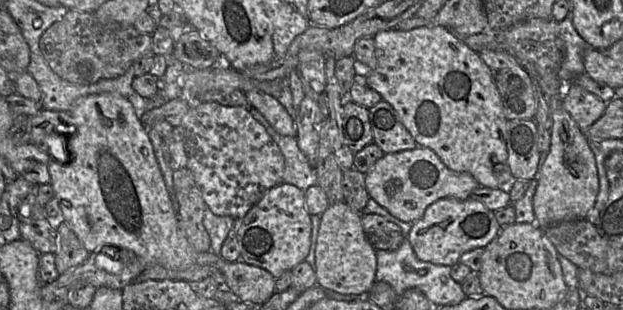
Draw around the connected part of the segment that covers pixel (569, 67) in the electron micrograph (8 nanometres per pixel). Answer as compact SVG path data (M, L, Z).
M570 17L558 24L558 36L564 42L564 56L559 70L561 82L574 82L585 73L583 62L584 51L593 49L577 33Z

